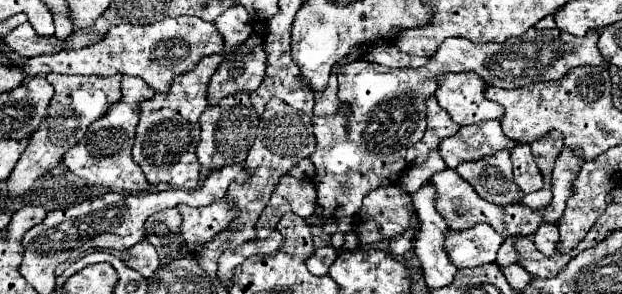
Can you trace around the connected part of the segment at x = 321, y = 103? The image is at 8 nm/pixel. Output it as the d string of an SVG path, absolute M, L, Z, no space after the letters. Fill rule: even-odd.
M333 67L327 89L323 93L315 93L315 109L313 115L323 117L323 115L331 115L335 113L339 101L337 101L337 69Z

